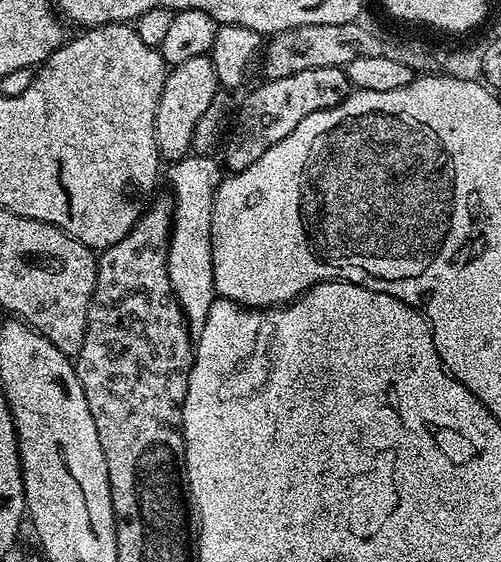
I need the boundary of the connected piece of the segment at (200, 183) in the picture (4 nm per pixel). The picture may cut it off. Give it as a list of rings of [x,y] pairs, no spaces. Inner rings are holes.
[[[189,154],[175,161],[167,169],[166,180],[172,187],[172,227],[168,238],[168,273],[170,286],[182,314],[188,319],[188,330],[198,334],[210,314],[210,306],[217,300],[214,286],[214,258],[212,257],[212,215],[214,198],[222,179],[222,164],[215,155]]]

